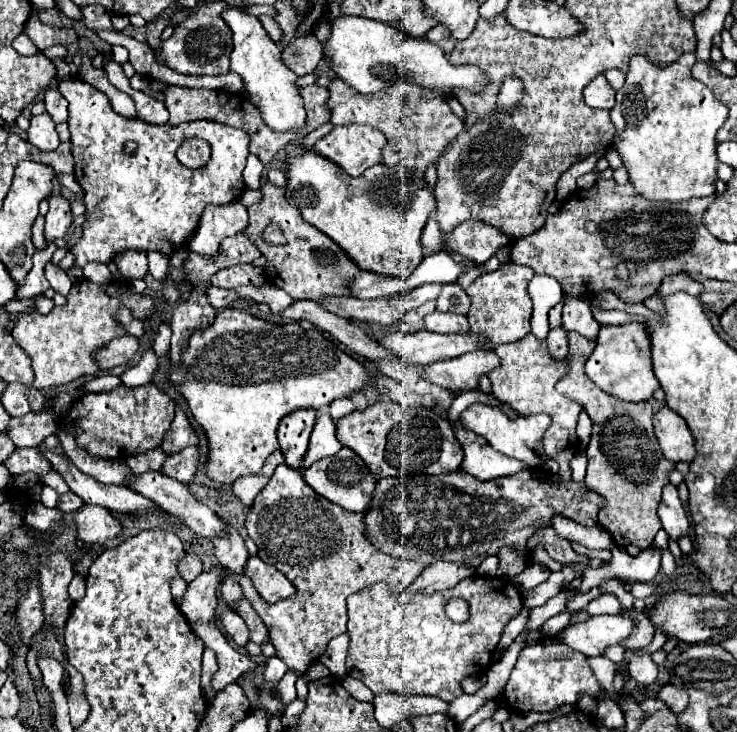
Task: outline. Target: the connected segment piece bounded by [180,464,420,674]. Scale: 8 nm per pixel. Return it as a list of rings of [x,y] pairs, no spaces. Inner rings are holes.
[[[280,464],[264,490],[256,496],[246,516],[246,530],[260,550],[258,556],[266,560],[266,564],[284,572],[288,580],[296,584],[298,596],[263,604],[249,578],[234,574],[222,566],[214,566],[188,584],[188,590],[180,602],[182,614],[192,624],[214,622],[218,608],[218,586],[224,576],[230,574],[241,585],[244,595],[259,616],[264,616],[278,658],[282,658],[288,668],[302,674],[324,654],[324,648],[334,636],[346,632],[346,598],[350,594],[374,582],[388,582],[390,588],[402,592],[410,586],[410,582],[414,582],[416,566],[420,566],[420,562],[400,560],[380,552],[366,536],[364,516],[366,514],[348,512],[330,500],[324,500],[306,484],[298,470]]]

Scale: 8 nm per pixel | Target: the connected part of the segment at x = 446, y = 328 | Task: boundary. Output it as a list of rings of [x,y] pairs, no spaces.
[[[434,310],[424,318],[424,326],[430,332],[466,332],[470,330],[468,318],[456,312],[438,312]]]

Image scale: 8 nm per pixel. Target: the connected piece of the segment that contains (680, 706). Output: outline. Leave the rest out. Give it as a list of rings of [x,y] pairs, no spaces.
[[[666,684],[660,694],[658,694],[660,700],[666,700],[666,704],[676,712],[684,712],[688,708],[688,692],[680,686],[674,686],[674,684]]]

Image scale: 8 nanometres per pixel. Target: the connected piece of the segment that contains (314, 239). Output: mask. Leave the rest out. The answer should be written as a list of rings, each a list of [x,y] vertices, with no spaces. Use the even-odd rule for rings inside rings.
[[[266,182],[262,184],[260,190],[264,194],[264,200],[248,208],[250,226],[244,232],[252,236],[254,244],[268,258],[268,266],[264,268],[268,282],[286,290],[294,300],[298,298],[324,300],[332,296],[350,296],[350,282],[354,280],[356,272],[360,272],[358,264],[344,250],[340,250],[340,246],[332,238],[324,236],[318,228],[308,224],[300,216],[300,212],[286,202],[284,188],[276,188],[274,184]],[[274,222],[280,224],[280,230],[286,236],[286,244],[274,246],[262,238],[262,232],[266,230],[266,226]]]

